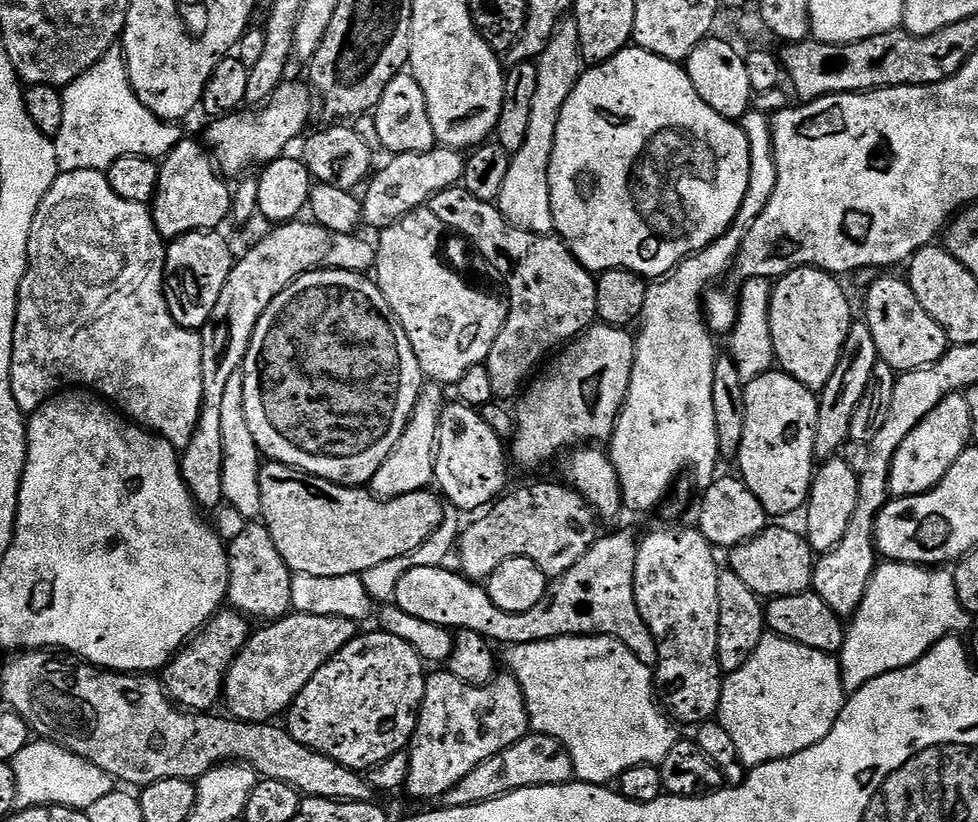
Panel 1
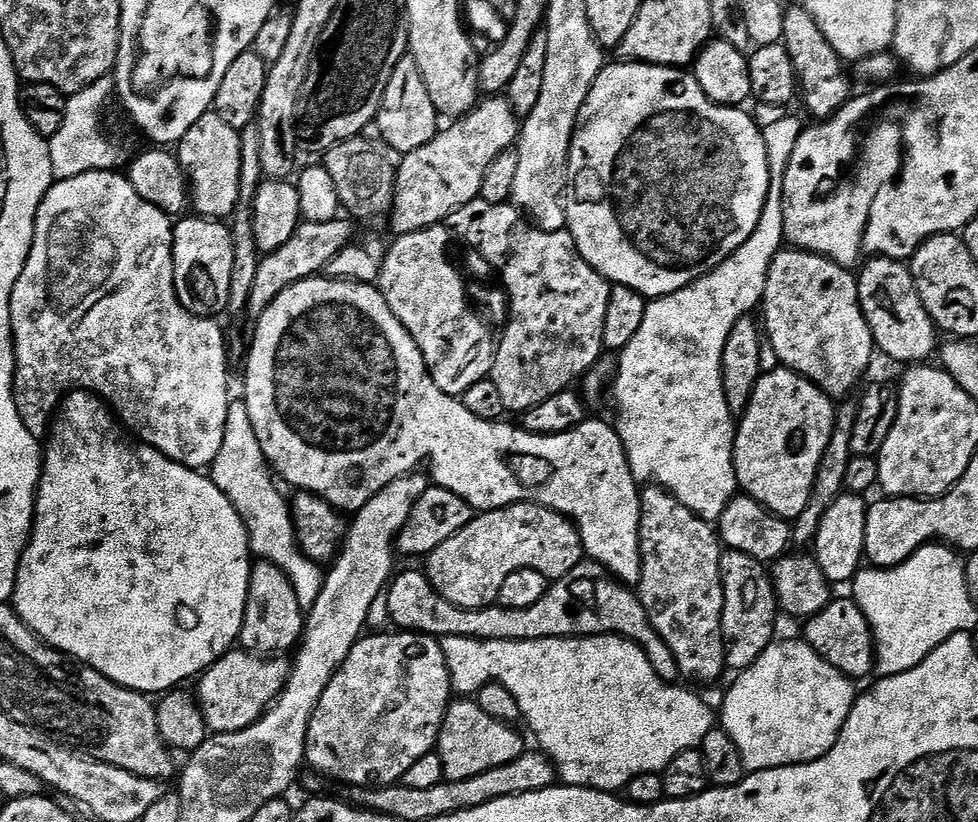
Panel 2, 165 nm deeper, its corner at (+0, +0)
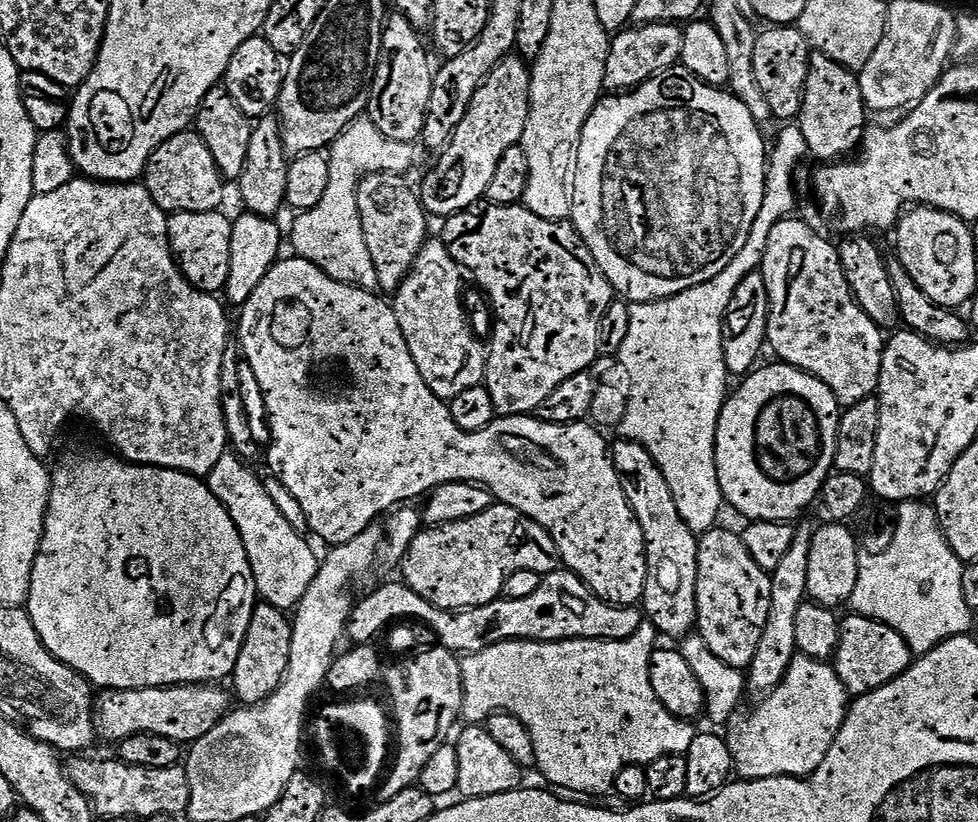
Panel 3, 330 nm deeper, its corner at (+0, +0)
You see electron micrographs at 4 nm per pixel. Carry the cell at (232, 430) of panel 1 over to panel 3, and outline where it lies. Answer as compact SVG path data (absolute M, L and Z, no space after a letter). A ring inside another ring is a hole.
M225 451L224 456L218 460L218 466L208 473L206 483L209 490L218 498L218 502L222 502L222 506L226 506L230 518L234 518L234 526L238 526L238 534L242 534L242 542L246 546L246 554L250 558L259 599L265 604L273 604L275 608L292 610L299 605L306 590L313 584L320 565L320 558L304 541L305 537L302 533L294 530L294 526L290 526L286 514L282 514L282 510L278 510L274 498L270 498L262 476L259 476L251 466L253 465L247 459L241 459L236 452Z

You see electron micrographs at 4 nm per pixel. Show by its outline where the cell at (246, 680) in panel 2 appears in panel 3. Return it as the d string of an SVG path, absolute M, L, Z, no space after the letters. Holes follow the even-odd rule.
M216 682L178 684L171 688L126 688L109 691L105 696L108 697L98 704L98 718L103 733L105 730L116 742L132 736L161 736L188 746L217 728L234 704L233 693Z

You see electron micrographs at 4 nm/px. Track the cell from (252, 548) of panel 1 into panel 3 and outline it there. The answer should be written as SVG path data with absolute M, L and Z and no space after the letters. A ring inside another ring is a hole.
M257 603L250 618L250 630L246 630L244 645L238 654L234 673L234 694L239 703L253 706L262 704L273 696L288 673L291 653L292 620L289 613L283 608L275 608L273 604Z

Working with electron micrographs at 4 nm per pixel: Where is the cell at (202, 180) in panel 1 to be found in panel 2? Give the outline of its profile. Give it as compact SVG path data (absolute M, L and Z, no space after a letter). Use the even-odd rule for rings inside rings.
M210 110L180 139L174 155L184 167L190 185L190 208L195 215L223 221L231 217L239 200L239 170L242 160L240 133L226 126L215 110Z

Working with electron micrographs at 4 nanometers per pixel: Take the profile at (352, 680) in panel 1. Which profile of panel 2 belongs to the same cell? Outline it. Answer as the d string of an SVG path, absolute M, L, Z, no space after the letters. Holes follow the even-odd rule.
M391 631L386 633L385 636L365 635L357 640L350 650L350 654L346 654L346 658L340 668L333 672L328 685L322 690L321 698L316 703L316 709L308 723L306 742L304 743L304 758L307 767L312 767L309 769L315 770L321 777L327 778L329 776L332 780L341 780L344 786L375 786L384 788L388 784L401 783L406 770L410 770L410 766L414 766L414 762L418 762L424 755L435 749L436 739L440 735L440 723L444 720L444 715L454 696L452 683L448 677L448 667L440 649L440 640L435 636L425 636L419 632Z

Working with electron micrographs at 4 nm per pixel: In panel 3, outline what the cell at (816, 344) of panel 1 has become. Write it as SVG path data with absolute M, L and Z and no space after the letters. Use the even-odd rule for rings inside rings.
M780 220L768 239L762 275L768 290L768 339L779 359L799 372L818 378L835 394L841 405L851 406L869 399L880 387L880 367L886 336L861 310L842 270L840 248L819 236L804 220Z

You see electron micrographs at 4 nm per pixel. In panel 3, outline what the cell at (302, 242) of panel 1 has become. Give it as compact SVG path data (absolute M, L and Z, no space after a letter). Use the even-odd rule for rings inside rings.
M509 54L504 61L492 71L491 77L481 84L480 89L468 107L466 118L444 145L432 173L418 184L420 203L424 205L425 213L433 217L447 218L455 216L458 212L466 212L469 208L479 205L487 197L488 187L494 179L494 172L498 170L498 162L506 150L517 147L524 139L526 122L528 121L528 105L532 103L532 74L529 65L519 55Z

